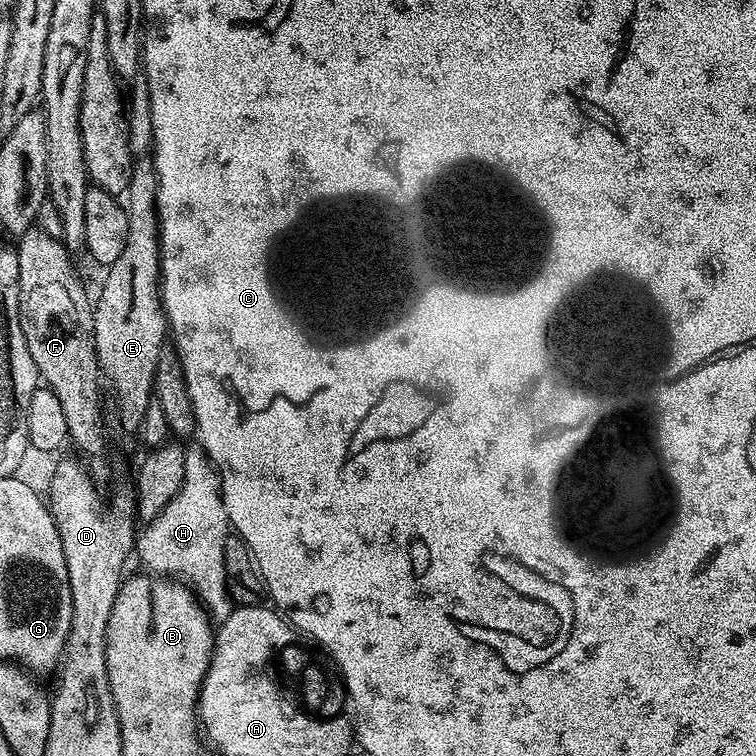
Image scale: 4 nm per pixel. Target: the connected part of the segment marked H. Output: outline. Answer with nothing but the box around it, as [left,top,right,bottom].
[134,446,234,621]

